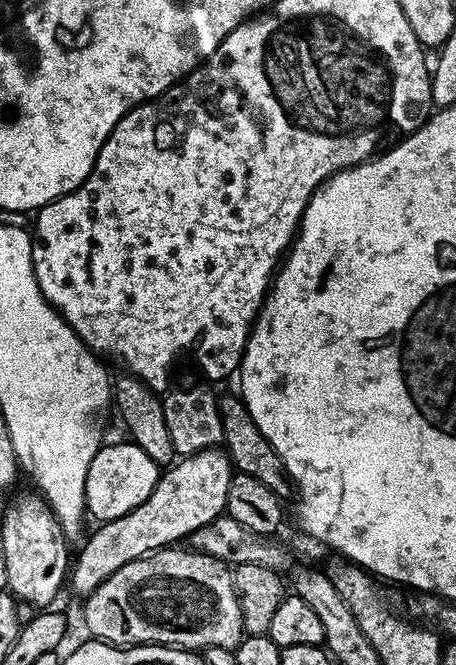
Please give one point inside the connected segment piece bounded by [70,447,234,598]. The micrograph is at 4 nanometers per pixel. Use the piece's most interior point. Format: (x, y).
(193, 493)

